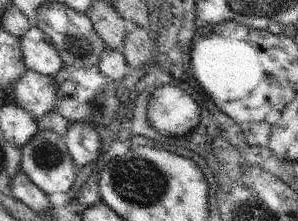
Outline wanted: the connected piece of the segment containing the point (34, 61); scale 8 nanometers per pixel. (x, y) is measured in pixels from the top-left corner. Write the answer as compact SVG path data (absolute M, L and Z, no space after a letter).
M33 26L21 36L22 54L25 67L42 74L42 76L56 77L64 66L56 46L49 36L40 28Z

